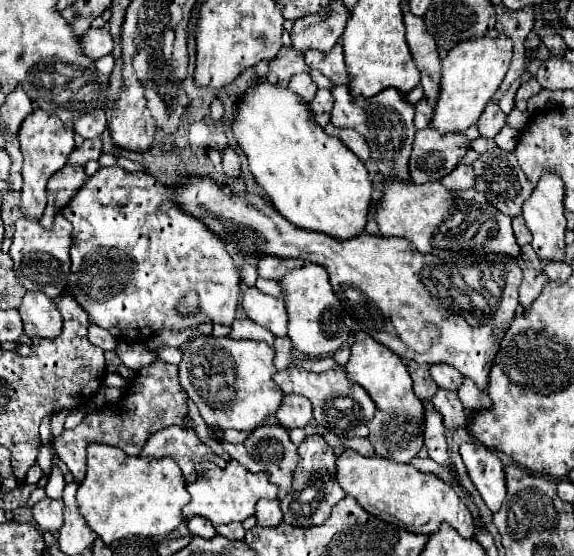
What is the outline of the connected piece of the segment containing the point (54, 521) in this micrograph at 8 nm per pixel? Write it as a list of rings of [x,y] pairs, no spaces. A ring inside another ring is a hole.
[[[44,497],[42,501],[38,501],[32,507],[32,517],[42,531],[54,533],[62,527],[62,521],[64,521],[64,505],[62,503],[64,503],[62,499]]]

